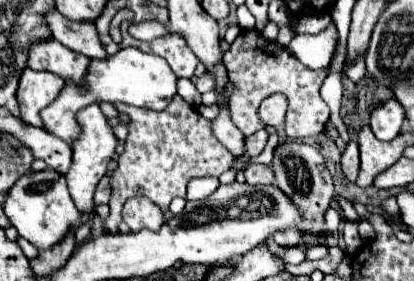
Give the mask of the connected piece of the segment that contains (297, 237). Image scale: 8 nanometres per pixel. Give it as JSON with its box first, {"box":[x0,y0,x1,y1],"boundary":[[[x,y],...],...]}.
{"box":[273,229,304,246],"boundary":[[[291,229],[286,232],[278,232],[273,235],[274,241],[282,246],[298,246],[304,243],[302,233],[297,229]]]}

